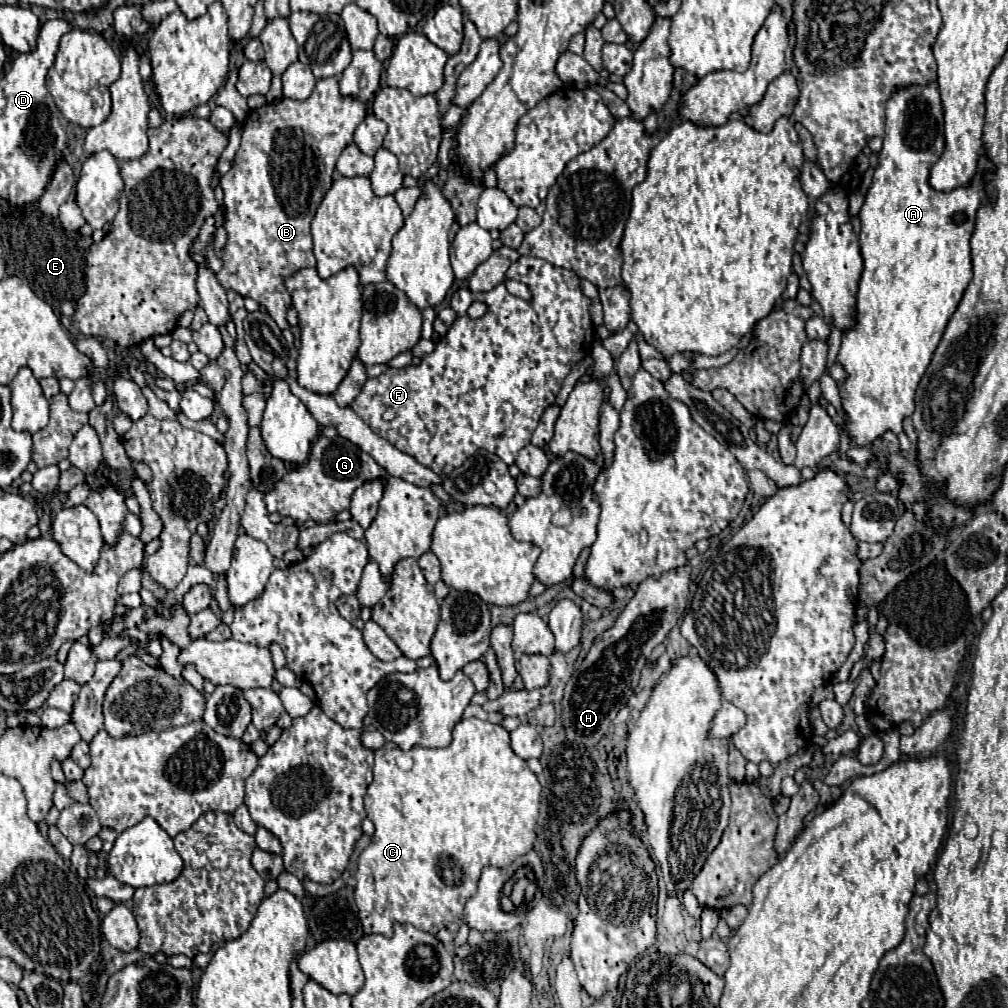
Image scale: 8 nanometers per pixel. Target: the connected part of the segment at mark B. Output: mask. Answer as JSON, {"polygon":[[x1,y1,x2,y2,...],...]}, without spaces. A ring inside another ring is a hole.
{"polygon":[[330,77,330,79,318,79,312,95,304,101,298,101,298,99,286,99,282,97,280,101,276,103,266,103,262,105,260,109,254,109,248,113,246,117,246,123,244,123,244,131,242,131,242,145,234,157,234,163,232,163,232,169,220,177,220,187,224,191,224,205,228,207,228,213,226,213,226,231,228,231,228,243,226,243,226,261,224,261,224,267,222,271,218,273,218,281,224,289,234,289,238,291,242,297,252,297,254,301,258,301,260,305,266,307,266,311,272,315,272,319,278,323,280,329,290,329,288,321,286,321,286,311,290,309,290,295,286,293,286,287,284,287,284,277,296,273,298,269,302,267,314,267,316,265,316,259,314,259,314,253,312,253,312,235,310,235,310,221,322,201,322,197,326,195,326,191,330,189,332,185,332,175,334,175,334,167,336,167,336,159,338,155,342,153,342,149,352,141,352,135,356,131,356,127,362,123,366,115,366,105,358,99,358,97,344,97,338,89,338,77],[282,133,296,133,296,141,294,145,292,143,280,143,278,139,282,137]]}

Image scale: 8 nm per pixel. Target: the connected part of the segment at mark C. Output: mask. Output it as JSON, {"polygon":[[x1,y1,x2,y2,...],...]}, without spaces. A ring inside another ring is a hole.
{"polygon":[[476,717,470,719,462,719,456,727,454,727,454,739,448,747,412,747,410,751,402,751,396,747,396,743,386,741,380,749,376,749,376,765,374,765,374,781,368,785,368,791,364,795,364,805,366,805,366,813,368,819,374,823,376,831,372,835,370,845,360,853,358,859,358,871,356,871,356,905,360,909,360,921,364,933,380,933,386,937,392,937,392,925,394,921,398,923,410,923,422,931,428,931,432,935,436,935,440,929,448,927,454,921,462,919,462,909,464,903,476,893,478,887,478,879,480,879,480,871,486,865,494,865,494,867,508,867,516,857,528,853,532,849,534,837,536,837,536,821,539,817,540,807,540,783,536,779,536,775,528,769,526,761,520,759,512,747,510,747,510,735,502,725,490,723,490,721,482,721]]}

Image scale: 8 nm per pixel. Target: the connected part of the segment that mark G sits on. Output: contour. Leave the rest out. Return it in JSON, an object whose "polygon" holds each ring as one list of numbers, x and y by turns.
{"polygon":[[320,435,312,445,308,461,286,473,264,495,264,501,270,513,292,517,296,525,302,525,304,521,330,523,340,511,350,507,350,495,354,493,356,487,360,487,370,479,382,479,382,477,386,477,386,471,360,447,342,437,328,439]]}

